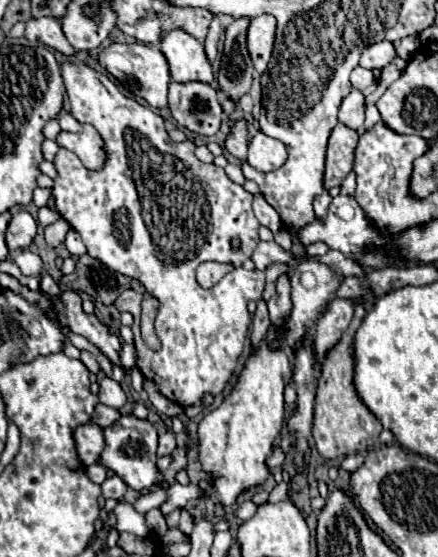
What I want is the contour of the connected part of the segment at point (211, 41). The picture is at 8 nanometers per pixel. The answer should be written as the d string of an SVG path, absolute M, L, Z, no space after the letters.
M215 16L215 20L211 22L211 28L209 28L209 34L205 38L205 52L207 52L207 58L213 62L217 58L217 44L219 44L219 39L223 29L221 24L219 24L219 18Z

